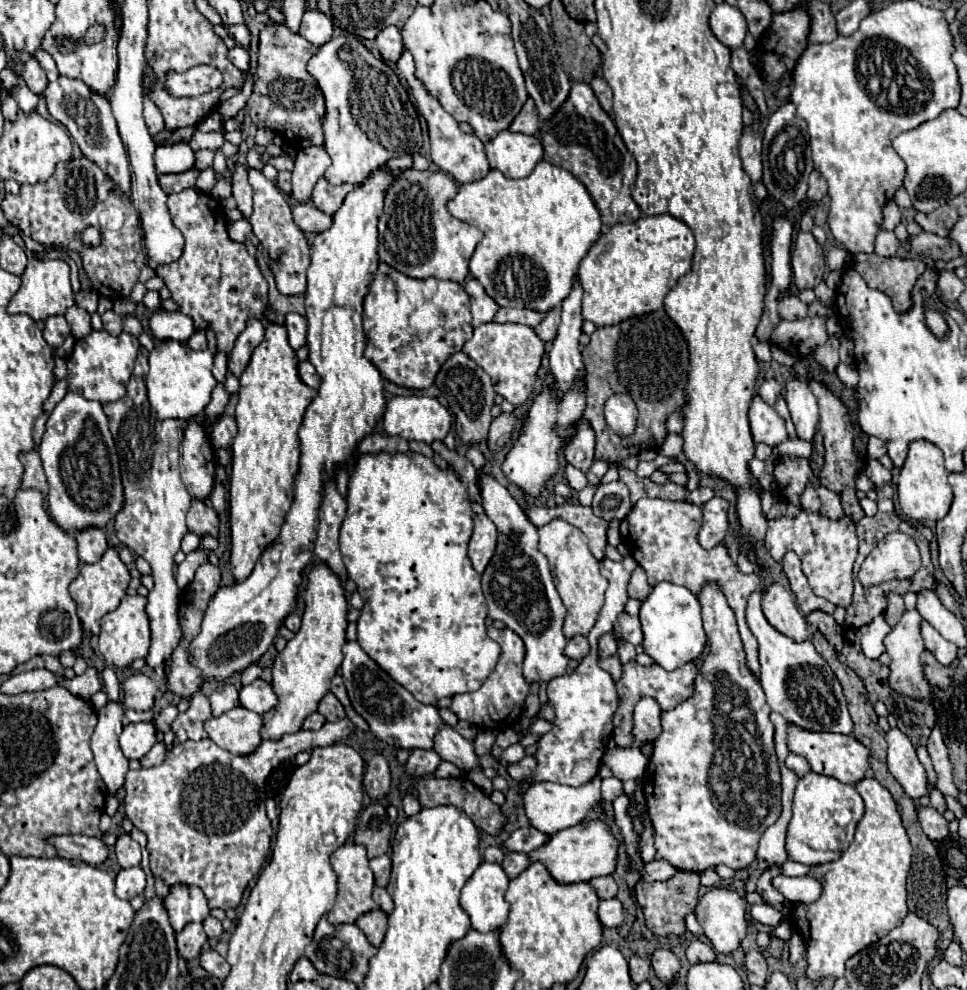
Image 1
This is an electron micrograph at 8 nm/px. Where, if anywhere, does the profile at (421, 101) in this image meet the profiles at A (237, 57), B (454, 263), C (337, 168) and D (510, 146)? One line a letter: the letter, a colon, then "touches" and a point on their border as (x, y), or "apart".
A: apart
B: touches (450, 175)
C: touches (414, 104)
D: touches (486, 156)

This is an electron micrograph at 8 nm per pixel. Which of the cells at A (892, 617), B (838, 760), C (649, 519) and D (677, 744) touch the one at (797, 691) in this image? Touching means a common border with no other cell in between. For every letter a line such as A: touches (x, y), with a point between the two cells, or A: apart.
A: apart
B: touches (818, 731)
C: touches (751, 631)
D: touches (764, 694)

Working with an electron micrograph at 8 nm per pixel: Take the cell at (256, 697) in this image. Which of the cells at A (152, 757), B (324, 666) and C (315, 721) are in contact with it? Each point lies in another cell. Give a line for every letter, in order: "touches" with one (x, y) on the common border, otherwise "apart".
A: apart
B: touches (277, 699)
C: apart

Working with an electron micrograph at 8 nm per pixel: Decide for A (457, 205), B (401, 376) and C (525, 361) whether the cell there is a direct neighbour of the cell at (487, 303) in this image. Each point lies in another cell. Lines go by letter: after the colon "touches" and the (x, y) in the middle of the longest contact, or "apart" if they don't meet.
A: touches (484, 290)
B: touches (469, 304)
C: touches (483, 323)

